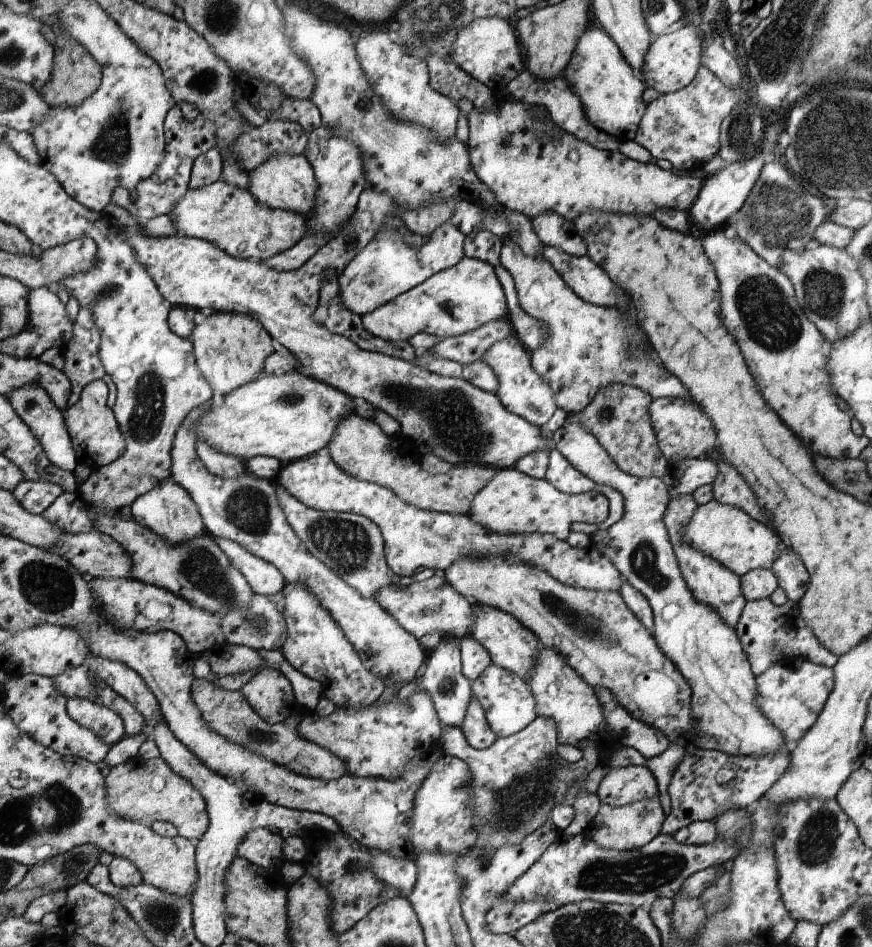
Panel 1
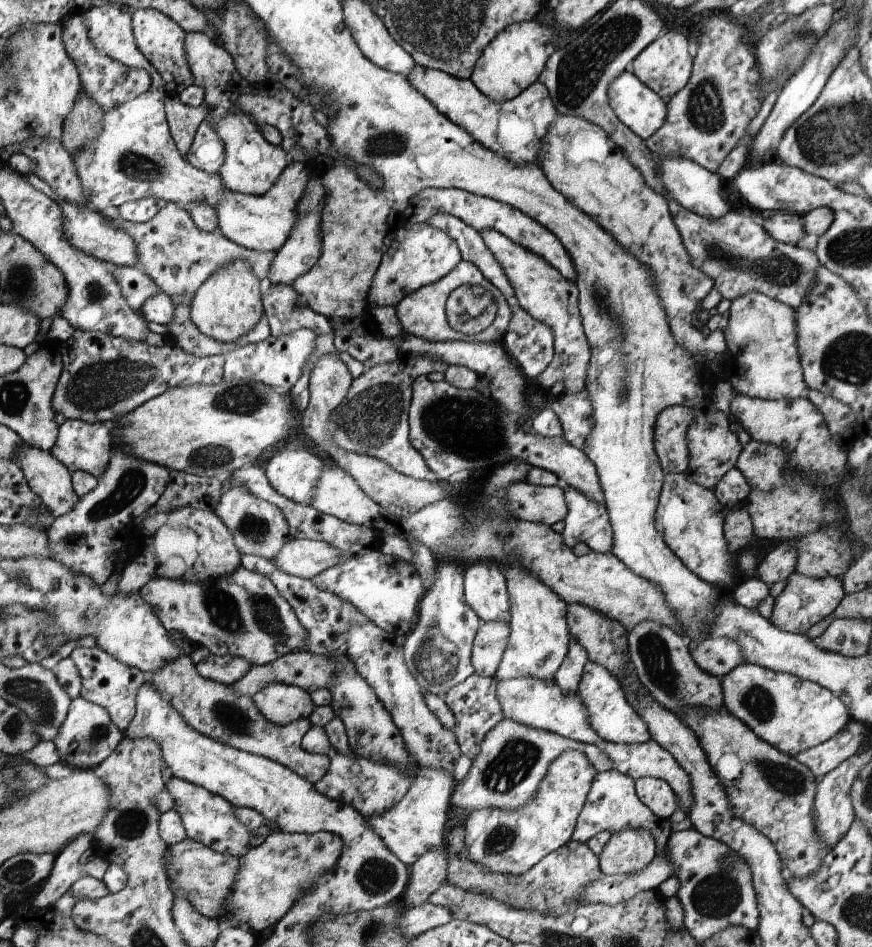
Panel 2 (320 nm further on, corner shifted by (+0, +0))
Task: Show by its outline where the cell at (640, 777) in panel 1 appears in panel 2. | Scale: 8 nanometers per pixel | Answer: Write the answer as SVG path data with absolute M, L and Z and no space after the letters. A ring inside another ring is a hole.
M642 777L635 780L638 798L661 819L670 819L677 811L676 793L670 785L656 777Z

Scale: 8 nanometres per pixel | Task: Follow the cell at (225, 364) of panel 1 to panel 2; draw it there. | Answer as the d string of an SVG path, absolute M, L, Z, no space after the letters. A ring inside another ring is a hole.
M234 259L226 263L216 269L195 292L191 302L194 324L206 336L225 343L236 343L252 331L264 316L264 298L260 292L263 286L248 261Z

